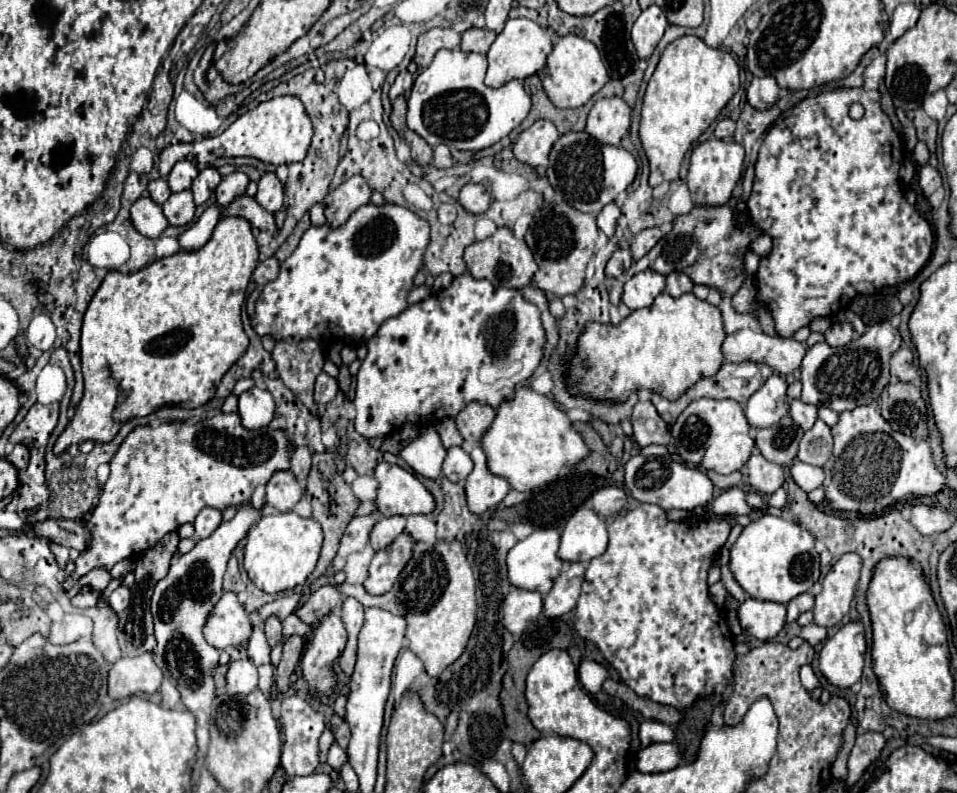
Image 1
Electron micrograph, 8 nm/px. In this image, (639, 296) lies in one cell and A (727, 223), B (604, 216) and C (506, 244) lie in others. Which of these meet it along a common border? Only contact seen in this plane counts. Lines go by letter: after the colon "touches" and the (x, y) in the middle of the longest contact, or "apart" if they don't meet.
A: touches (647, 269)
B: apart
C: apart

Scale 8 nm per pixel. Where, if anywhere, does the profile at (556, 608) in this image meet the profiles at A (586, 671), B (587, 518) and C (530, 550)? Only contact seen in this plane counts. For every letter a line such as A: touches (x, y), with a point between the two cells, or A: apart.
A: apart
B: touches (575, 561)
C: touches (552, 581)

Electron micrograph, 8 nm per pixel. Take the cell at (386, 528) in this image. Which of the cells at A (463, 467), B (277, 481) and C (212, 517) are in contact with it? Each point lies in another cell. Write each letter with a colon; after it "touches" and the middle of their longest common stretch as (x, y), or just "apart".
A: apart
B: apart
C: apart

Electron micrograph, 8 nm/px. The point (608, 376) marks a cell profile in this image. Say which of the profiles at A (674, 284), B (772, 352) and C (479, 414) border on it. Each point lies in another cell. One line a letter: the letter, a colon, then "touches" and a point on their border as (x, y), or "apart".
A: touches (678, 296)
B: touches (721, 349)
C: apart

